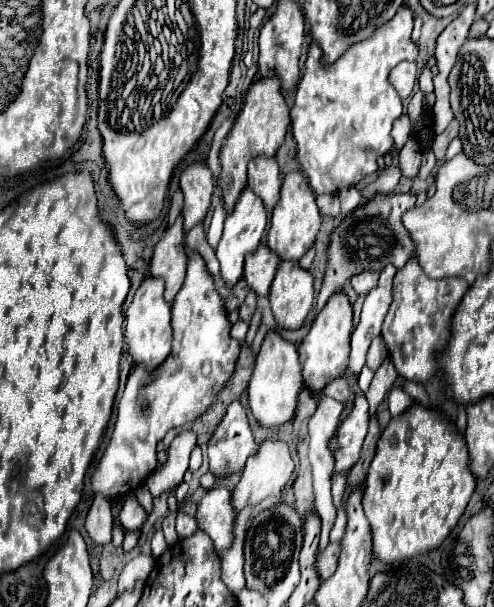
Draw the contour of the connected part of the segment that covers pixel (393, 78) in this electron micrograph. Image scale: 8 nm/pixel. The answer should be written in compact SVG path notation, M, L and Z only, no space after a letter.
M400 62L396 68L390 72L390 84L396 88L400 98L408 98L412 94L416 82L416 64L412 62Z

